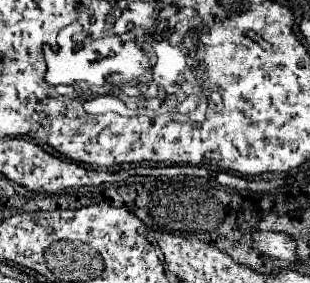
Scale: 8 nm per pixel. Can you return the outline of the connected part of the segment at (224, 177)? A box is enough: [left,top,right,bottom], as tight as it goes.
[215,171,246,191]

